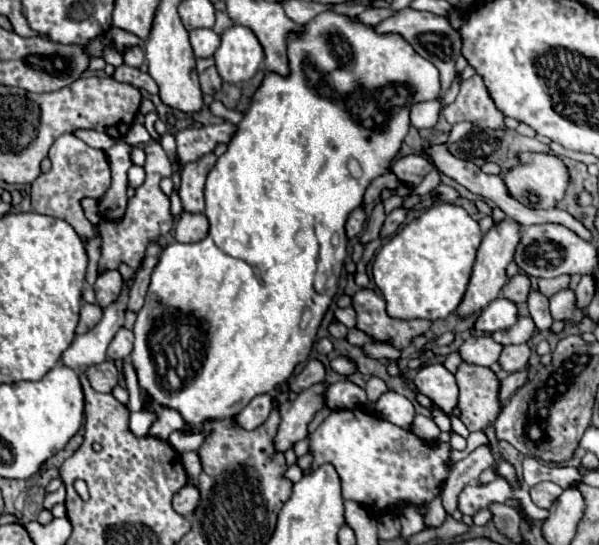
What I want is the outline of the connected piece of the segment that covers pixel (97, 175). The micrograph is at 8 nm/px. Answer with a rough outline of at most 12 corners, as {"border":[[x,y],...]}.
{"border":[[65,133],[51,169],[31,185],[37,213],[93,237],[83,197],[101,199],[111,173],[105,153]]}

